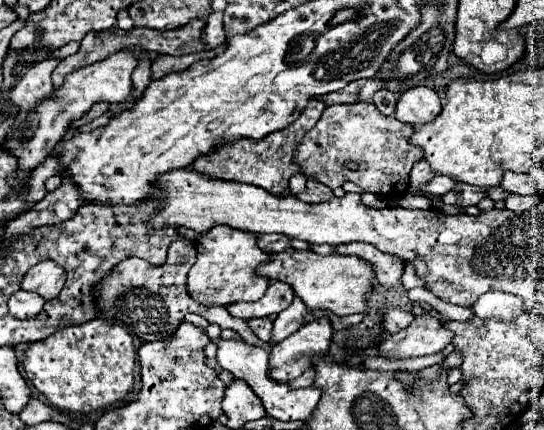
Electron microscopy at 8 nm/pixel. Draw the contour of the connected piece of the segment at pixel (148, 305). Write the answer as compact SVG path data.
M178 238L168 246L168 258L162 266L154 266L154 264L148 264L146 260L138 260L138 258L122 260L94 288L98 316L104 320L122 324L130 334L136 334L136 336L140 336L142 342L146 342L146 340L168 338L174 332L174 328L184 320L184 316L188 312L194 312L194 314L204 316L208 322L218 324L220 328L236 330L244 338L244 342L261 347L270 353L274 344L256 338L252 334L252 330L248 328L246 320L230 316L230 312L224 306L204 306L204 304L198 304L196 300L192 300L192 296L188 294L188 288L186 288L186 278L188 278L188 270L192 268L196 256L198 256L198 252L196 252L194 242L186 240L186 238L182 238L182 240Z

